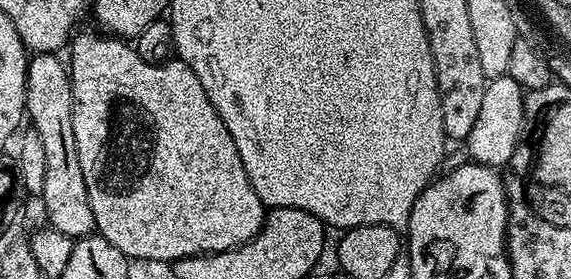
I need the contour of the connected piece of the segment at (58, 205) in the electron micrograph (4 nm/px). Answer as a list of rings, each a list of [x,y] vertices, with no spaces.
[[[40,53],[29,58],[26,66],[26,113],[29,124],[40,135],[44,143],[44,187],[40,194],[46,208],[49,228],[73,237],[89,237],[95,232],[92,207],[88,203],[88,191],[84,187],[84,175],[80,171],[80,159],[76,155],[76,135],[72,135],[72,99],[70,98],[70,78],[67,66],[61,56]]]

